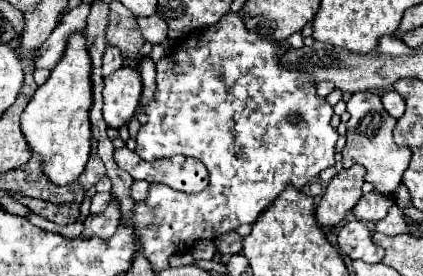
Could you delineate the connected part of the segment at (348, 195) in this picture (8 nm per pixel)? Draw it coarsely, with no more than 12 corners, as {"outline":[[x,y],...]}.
{"outline":[[362,165],[332,177],[316,205],[320,225],[338,225],[362,197]]}

